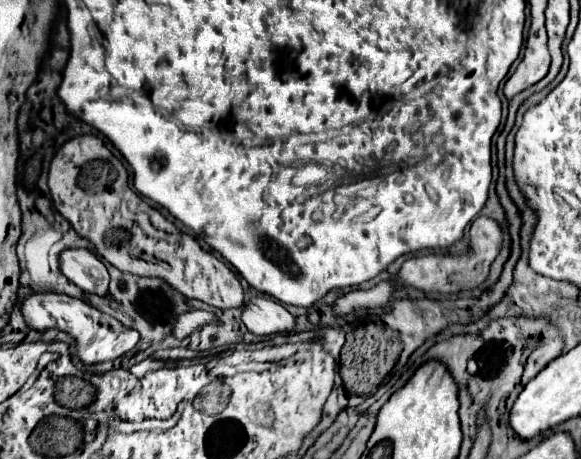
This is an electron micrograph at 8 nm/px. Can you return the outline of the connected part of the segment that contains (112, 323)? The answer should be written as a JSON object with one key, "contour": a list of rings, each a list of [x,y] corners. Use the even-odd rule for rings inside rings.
{"contour":[[[54,292],[32,294],[24,300],[22,312],[24,312],[28,326],[32,329],[45,332],[48,329],[56,328],[68,332],[76,340],[76,356],[82,364],[112,362],[112,360],[124,356],[126,352],[130,352],[140,340],[140,334],[136,330],[126,328],[116,318],[92,308],[84,300],[72,298],[66,294],[54,294]]]}

